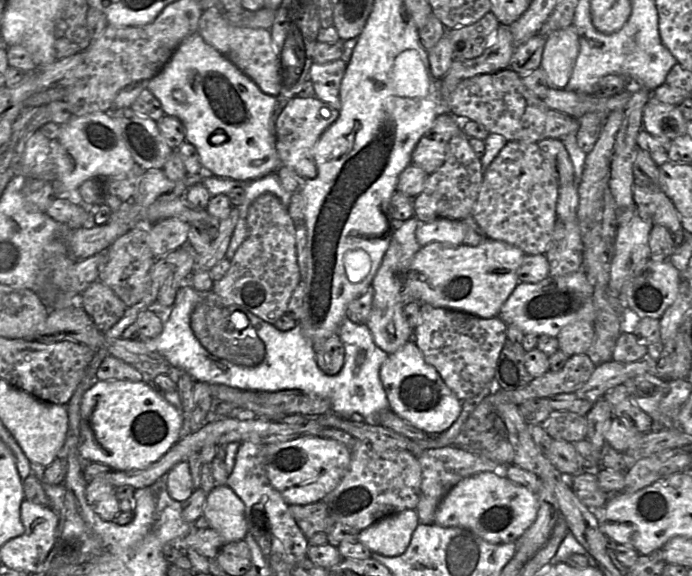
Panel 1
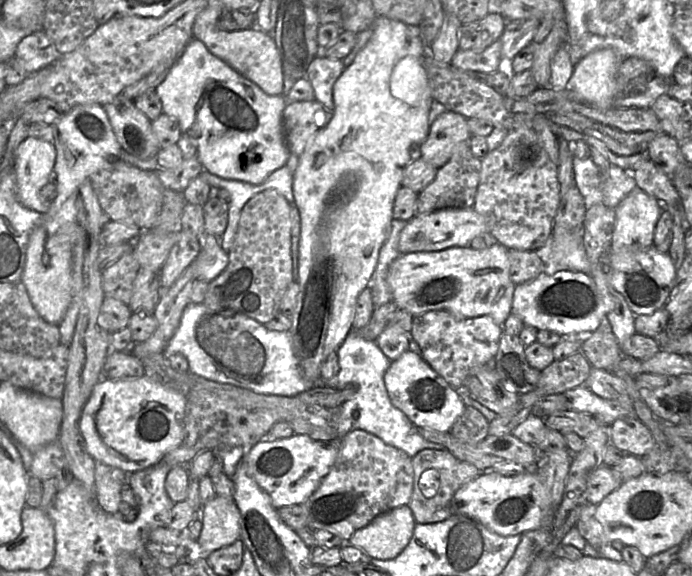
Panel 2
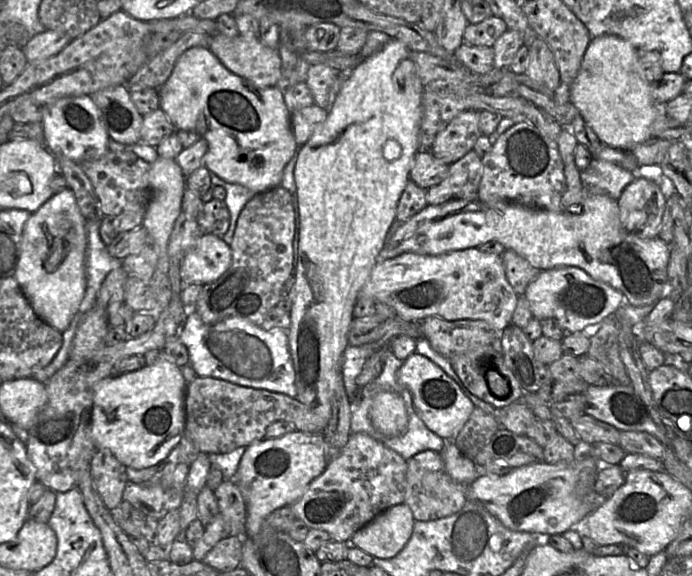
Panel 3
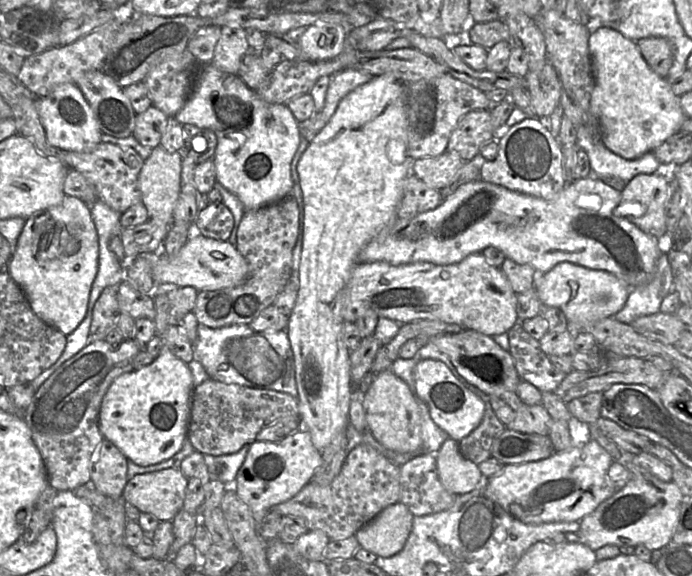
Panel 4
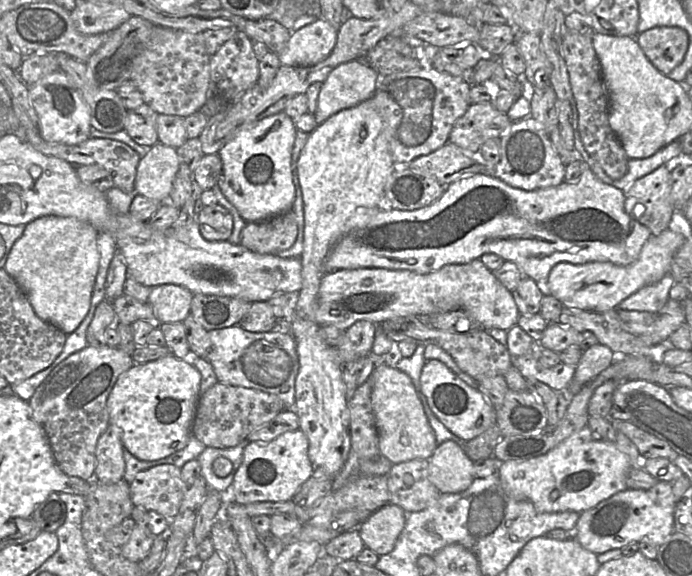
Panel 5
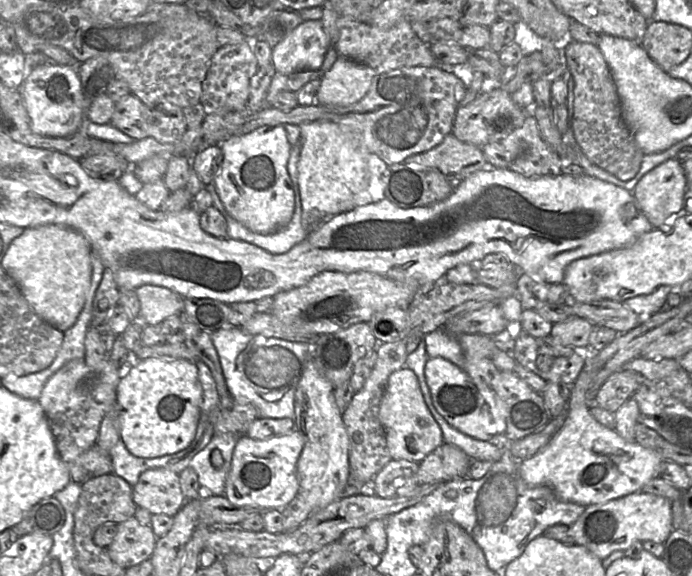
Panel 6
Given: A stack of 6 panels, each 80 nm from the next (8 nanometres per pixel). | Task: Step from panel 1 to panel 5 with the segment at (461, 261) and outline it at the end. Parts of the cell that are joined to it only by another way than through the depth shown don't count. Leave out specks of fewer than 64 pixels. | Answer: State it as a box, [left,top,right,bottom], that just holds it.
[314,258,520,331]

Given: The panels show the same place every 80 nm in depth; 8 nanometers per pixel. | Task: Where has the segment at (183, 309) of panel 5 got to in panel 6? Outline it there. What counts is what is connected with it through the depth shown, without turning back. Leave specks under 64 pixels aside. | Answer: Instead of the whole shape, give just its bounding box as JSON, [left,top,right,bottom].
[135,285,184,325]

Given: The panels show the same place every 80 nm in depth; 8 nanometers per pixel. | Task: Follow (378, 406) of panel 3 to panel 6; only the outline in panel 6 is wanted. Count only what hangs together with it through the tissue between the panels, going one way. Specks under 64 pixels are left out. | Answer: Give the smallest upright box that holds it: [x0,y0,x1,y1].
[378,368,445,463]

